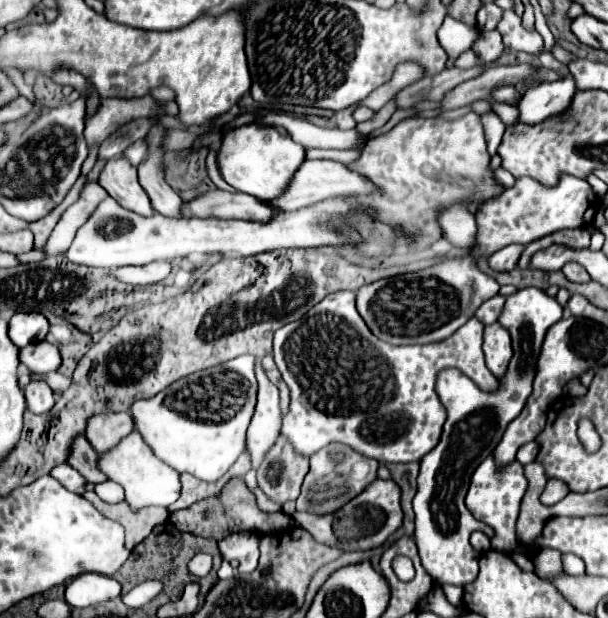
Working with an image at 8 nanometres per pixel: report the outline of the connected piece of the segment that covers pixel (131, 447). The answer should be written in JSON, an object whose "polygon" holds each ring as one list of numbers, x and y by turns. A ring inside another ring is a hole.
{"polygon":[[133,432,131,436,123,438,111,454,101,456,101,470,109,474,109,480,121,484,125,488,125,500,129,502,131,508,143,508,143,506,163,506,169,508,179,496,181,496,181,482,179,482,179,472,161,462,153,450,143,442,139,432]]}

